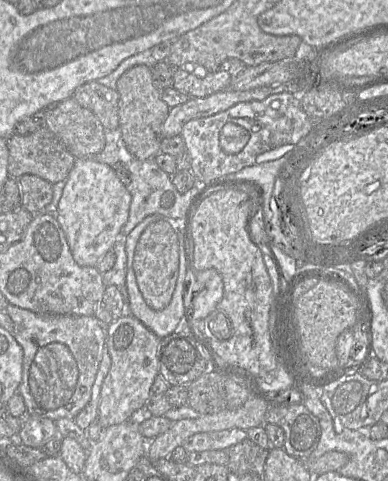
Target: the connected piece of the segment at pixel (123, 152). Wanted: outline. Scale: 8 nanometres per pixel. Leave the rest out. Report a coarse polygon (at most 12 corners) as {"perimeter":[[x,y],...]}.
{"perimeter":[[105,130],[104,149],[91,157],[113,168],[127,187],[119,167],[139,161],[120,142],[118,130]]}

